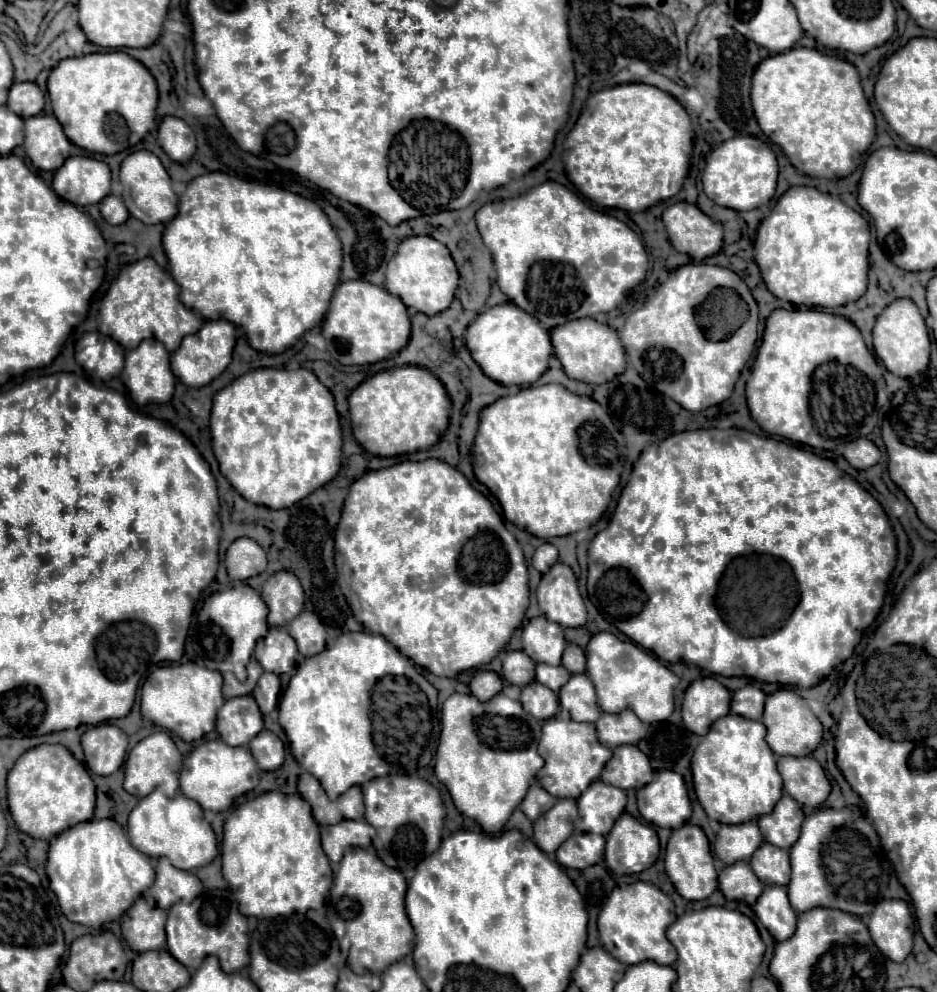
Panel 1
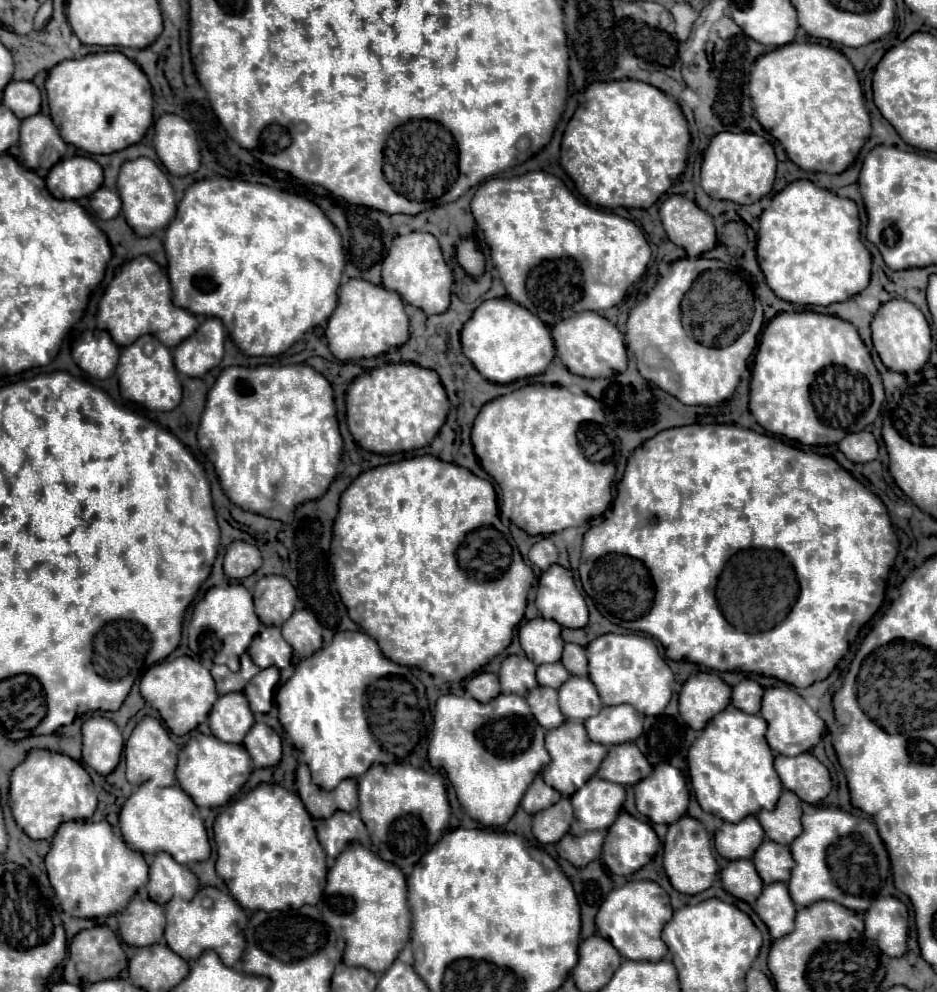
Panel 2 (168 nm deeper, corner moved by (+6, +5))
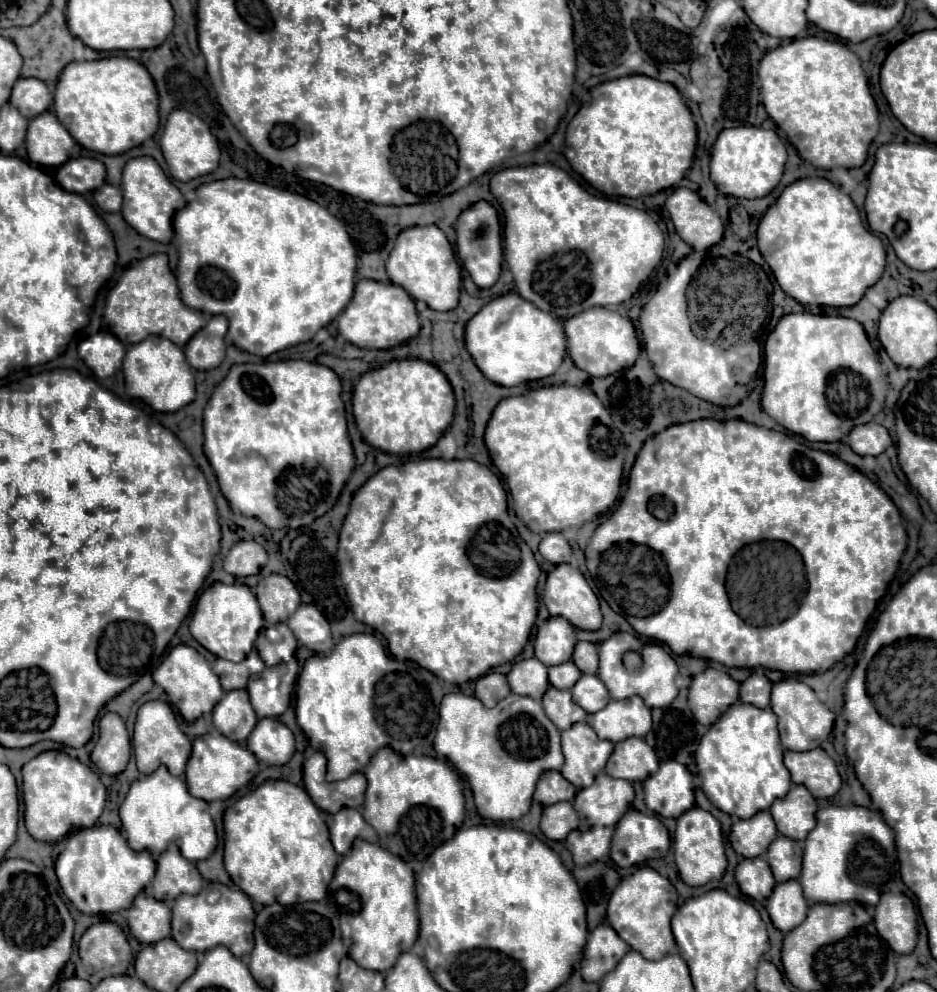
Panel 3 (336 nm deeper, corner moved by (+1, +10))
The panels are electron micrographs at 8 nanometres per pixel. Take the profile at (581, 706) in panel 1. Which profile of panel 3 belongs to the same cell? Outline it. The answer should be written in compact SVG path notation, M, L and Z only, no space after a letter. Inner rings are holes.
M584 674L570 692L574 696L574 702L578 706L586 708L586 712L590 712L590 714L602 710L610 702L610 694L598 676Z

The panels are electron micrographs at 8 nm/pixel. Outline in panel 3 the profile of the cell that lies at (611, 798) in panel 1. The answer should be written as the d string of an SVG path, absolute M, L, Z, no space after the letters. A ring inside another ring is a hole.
M600 772L592 786L578 790L574 808L588 826L616 826L634 800L634 788L628 780L614 780Z

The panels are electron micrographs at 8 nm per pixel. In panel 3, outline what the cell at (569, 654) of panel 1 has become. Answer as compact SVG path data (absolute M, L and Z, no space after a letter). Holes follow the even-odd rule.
M578 642L574 648L572 662L584 674L596 674L598 672L598 646L592 642Z

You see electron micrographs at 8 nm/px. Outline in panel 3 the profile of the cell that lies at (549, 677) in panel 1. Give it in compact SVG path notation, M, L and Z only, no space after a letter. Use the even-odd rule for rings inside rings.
M568 660L566 664L556 664L554 668L548 668L548 674L550 674L550 684L558 690L570 690L582 676L582 672L572 660Z

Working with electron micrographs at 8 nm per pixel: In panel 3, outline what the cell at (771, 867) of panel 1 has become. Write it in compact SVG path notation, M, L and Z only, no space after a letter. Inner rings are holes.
M778 836L778 840L770 844L766 852L766 860L778 884L786 880L794 880L802 872L802 842L790 840L786 836Z

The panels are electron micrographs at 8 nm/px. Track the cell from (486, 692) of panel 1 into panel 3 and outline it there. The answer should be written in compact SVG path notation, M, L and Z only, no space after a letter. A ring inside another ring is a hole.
M490 672L490 674L476 680L476 698L486 708L494 708L508 694L510 694L510 686L508 686L508 680L504 674Z

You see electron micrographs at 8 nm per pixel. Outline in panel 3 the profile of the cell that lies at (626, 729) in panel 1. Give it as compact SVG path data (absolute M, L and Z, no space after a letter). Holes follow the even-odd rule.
M640 696L610 700L606 708L590 716L590 726L602 740L622 742L630 736L646 736L652 728L652 714Z

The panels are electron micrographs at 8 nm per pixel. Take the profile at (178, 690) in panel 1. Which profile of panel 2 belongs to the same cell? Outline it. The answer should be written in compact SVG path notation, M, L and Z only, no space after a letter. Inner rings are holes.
M177 657L173 661L161 661L153 665L139 683L139 691L143 699L159 711L165 725L171 729L173 735L187 735L189 731L197 729L209 715L213 701L217 701L215 681L207 667L191 657Z

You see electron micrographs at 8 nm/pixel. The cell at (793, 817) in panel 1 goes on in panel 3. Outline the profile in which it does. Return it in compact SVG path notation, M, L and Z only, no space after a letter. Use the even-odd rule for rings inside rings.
M792 786L790 792L770 808L778 824L778 832L792 840L806 840L808 832L816 824L816 810L816 798L804 786Z

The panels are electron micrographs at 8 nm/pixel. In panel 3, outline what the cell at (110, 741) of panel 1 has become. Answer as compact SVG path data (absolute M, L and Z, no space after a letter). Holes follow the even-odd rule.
M106 712L100 720L100 738L92 750L92 762L100 772L114 776L124 772L130 754L130 736L124 720L114 712Z

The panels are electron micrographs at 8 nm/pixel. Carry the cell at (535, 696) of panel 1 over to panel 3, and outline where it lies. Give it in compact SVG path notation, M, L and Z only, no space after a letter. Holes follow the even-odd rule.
M550 688L542 698L542 706L546 708L550 720L554 720L554 724L560 730L566 730L572 724L586 720L586 712L578 704L574 704L572 694L568 690Z

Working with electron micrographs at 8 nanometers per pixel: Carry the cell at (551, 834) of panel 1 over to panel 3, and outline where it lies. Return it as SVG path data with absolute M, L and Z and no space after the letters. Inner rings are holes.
M558 802L544 808L540 830L546 834L546 838L564 840L576 828L578 828L578 814L570 802Z

